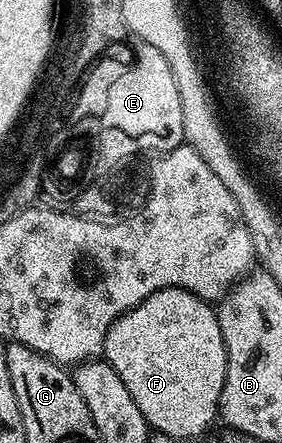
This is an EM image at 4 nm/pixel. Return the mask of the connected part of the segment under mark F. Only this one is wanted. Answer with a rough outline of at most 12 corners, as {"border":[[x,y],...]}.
{"border":[[164,287],[120,314],[102,355],[138,412],[219,414],[218,314]]}

